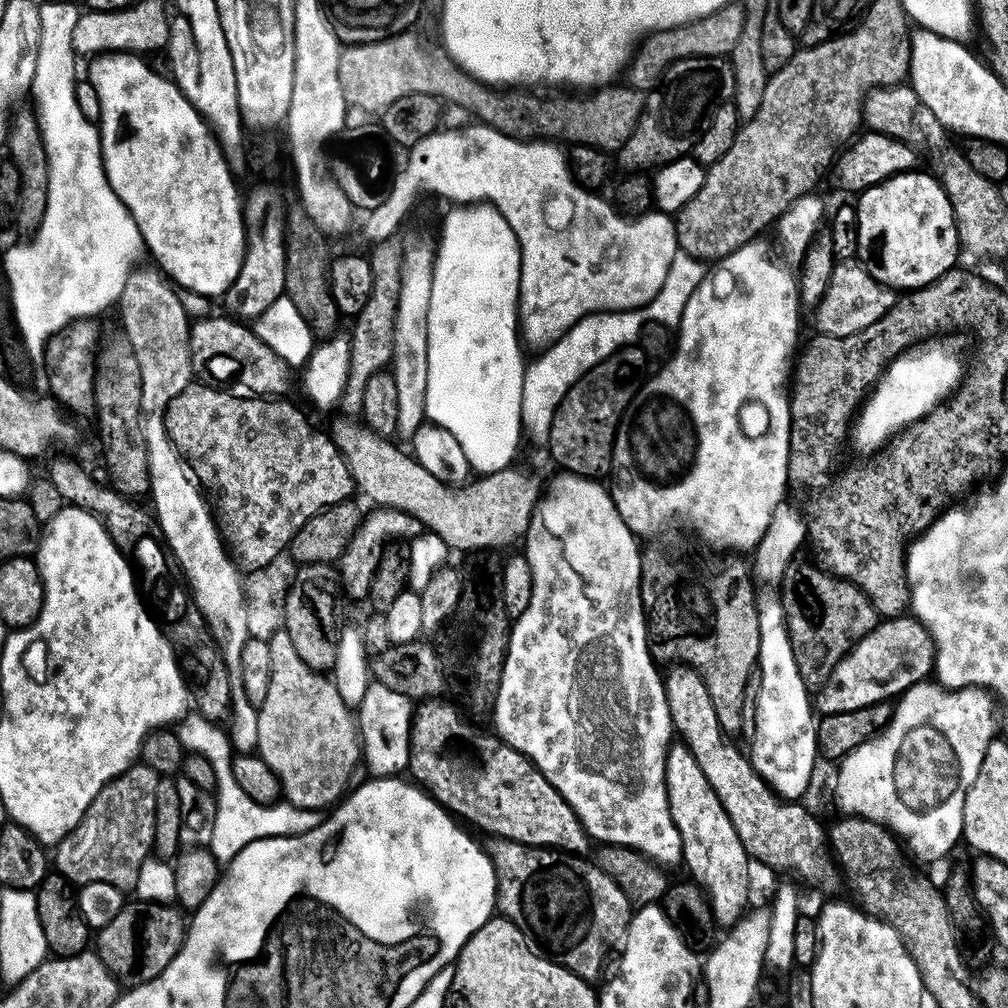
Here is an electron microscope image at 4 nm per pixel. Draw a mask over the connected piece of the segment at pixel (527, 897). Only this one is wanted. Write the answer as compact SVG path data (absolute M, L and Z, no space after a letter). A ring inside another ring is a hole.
M500 842L497 845L494 859L500 878L499 911L527 932L533 941L539 944L540 940L539 947L556 963L571 970L575 976L596 982L604 972L612 943L627 933L634 919L634 905L621 884L603 867L595 868L588 858L579 860L581 857L576 854L550 848L528 848L525 844Z

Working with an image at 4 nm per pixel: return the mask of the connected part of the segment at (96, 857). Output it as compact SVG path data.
M134 766L125 776L108 784L84 816L79 826L58 845L54 852L54 864L59 875L65 876L69 884L83 886L94 882L106 882L118 886L126 894L138 886L138 874L150 859L156 843L156 799L162 776L147 766Z

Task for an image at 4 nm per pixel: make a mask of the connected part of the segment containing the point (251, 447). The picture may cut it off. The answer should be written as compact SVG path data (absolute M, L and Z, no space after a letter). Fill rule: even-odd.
M193 382L168 407L166 427L172 443L187 459L197 465L205 464L216 475L221 493L243 493L251 524L251 542L242 549L242 555L246 563L264 568L267 564L274 563L288 547L288 551L293 547L297 539L294 530L304 527L304 518L286 516L314 514L314 510L320 511L320 506L326 506L326 502L330 502L330 508L333 508L343 500L353 499L354 481L347 459L330 458L322 464L322 468L318 468L320 502L308 502L314 500L314 494L296 492L296 474L304 472L300 468L294 446L288 446L288 442L304 442L304 432L298 432L292 440L286 440L280 428L272 426L272 398L247 399L231 396L228 390L221 390L207 383ZM286 462L292 464L292 468L288 468L288 474L284 468Z

